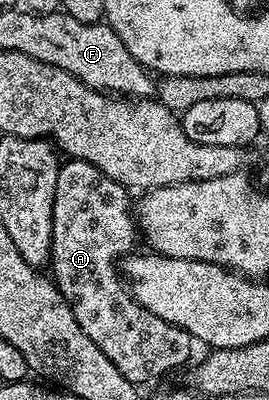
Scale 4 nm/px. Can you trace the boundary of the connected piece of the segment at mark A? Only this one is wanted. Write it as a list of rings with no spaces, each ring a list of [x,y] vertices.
[[[64,160],[59,167],[57,191],[53,195],[53,243],[49,269],[55,286],[69,303],[77,323],[81,323],[81,331],[85,331],[89,339],[93,339],[93,343],[97,343],[97,347],[109,355],[113,367],[117,367],[125,379],[144,383],[150,379],[151,372],[181,368],[191,357],[193,338],[181,327],[165,323],[165,319],[157,319],[153,311],[141,307],[131,298],[116,265],[120,258],[136,248],[137,222],[133,216],[133,201],[127,197],[130,197],[128,189],[109,179],[109,175],[93,167],[93,163]]]

